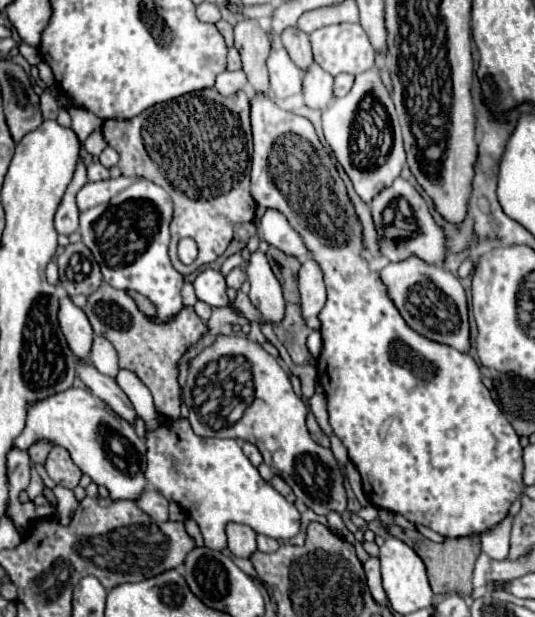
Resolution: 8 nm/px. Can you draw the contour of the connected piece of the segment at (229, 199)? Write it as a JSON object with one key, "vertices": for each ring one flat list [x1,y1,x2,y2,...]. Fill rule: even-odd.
{"vertices":[[207,88,201,92,191,92,179,96,169,102,155,104,133,116,129,120,105,120,103,136,105,142,119,154,119,170,123,176,139,176,147,178,161,188,165,188,173,200,173,222,171,222,171,244,169,258,173,268,187,276,201,268,203,264,215,262,233,240,233,224,251,222,255,218,255,200,249,194,249,168,253,154,253,138,251,138,251,102,249,96,241,90,235,96,221,96,215,88],[179,238,193,238,199,246,199,256,191,266,183,266,177,258,177,242]]}

